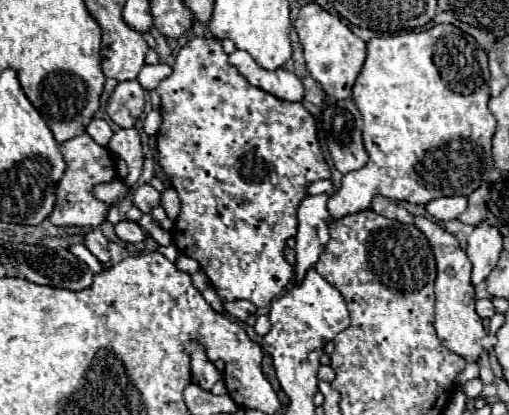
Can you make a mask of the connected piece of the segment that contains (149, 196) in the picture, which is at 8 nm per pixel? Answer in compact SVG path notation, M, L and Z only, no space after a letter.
M144 184L144 186L136 188L134 206L140 208L144 214L150 214L150 210L160 206L160 192L154 190L150 184Z

